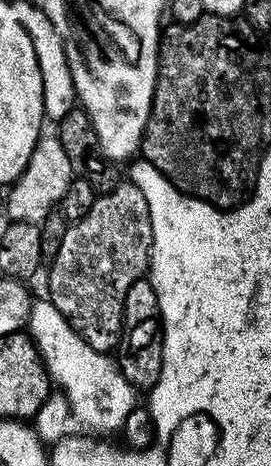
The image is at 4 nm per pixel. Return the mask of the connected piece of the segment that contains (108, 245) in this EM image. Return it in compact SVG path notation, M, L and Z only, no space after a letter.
M123 181L117 187L112 187L108 192L97 194L94 205L85 215L80 216L71 224L72 228L65 233L60 239L60 248L56 251L56 256L52 259L52 268L48 271L48 291L47 298L58 309L58 313L62 313L62 317L66 317L66 321L84 338L85 344L93 352L108 351L120 342L120 330L124 327L124 302L126 301L126 293L130 289L130 285L134 285L134 281L145 278L146 272L149 270L149 259L151 257L152 247L152 222L150 221L150 209L146 205L146 197L142 197L142 189L138 189L138 185L134 185L130 181Z

